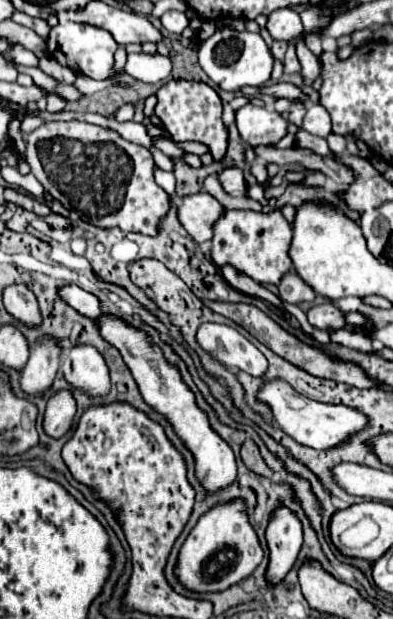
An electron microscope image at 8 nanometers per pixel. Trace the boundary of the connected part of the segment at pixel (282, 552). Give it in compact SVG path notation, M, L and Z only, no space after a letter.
M278 508L268 524L266 542L270 550L270 560L266 568L266 582L280 584L298 560L302 548L302 526L298 518L286 510Z

